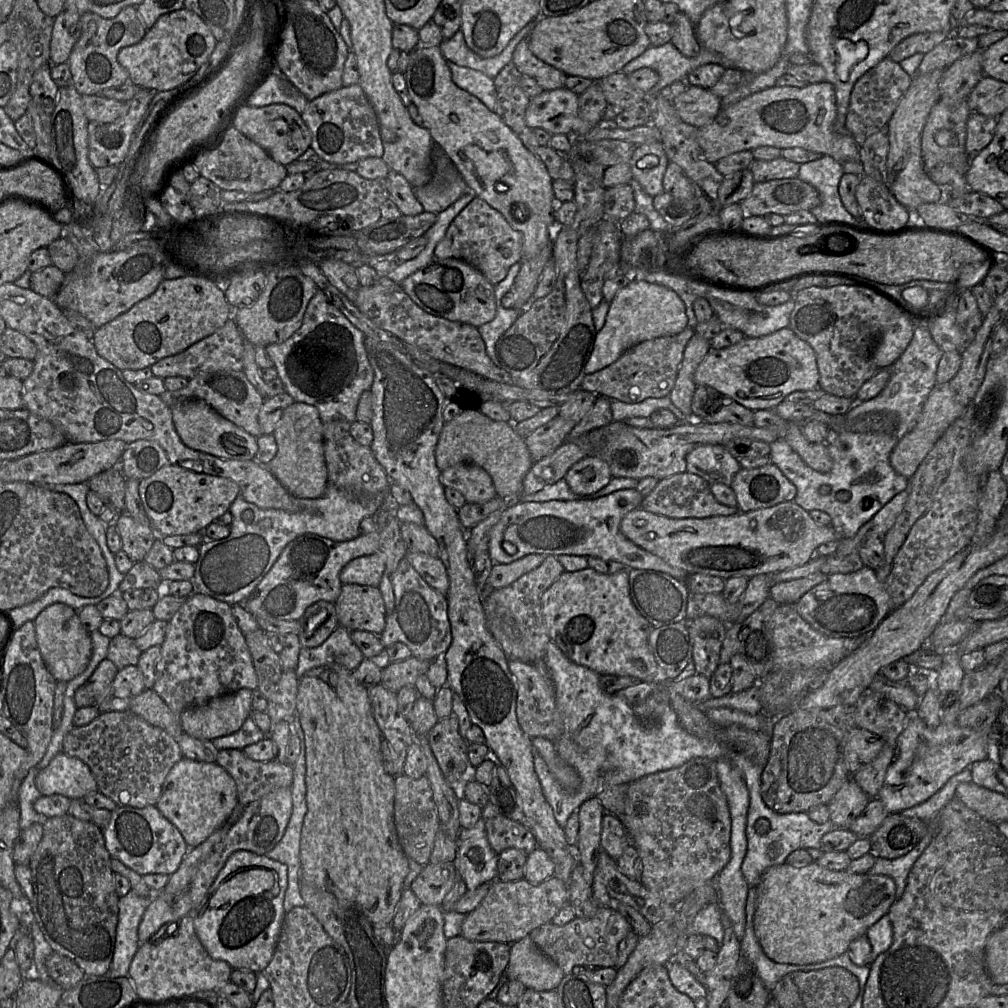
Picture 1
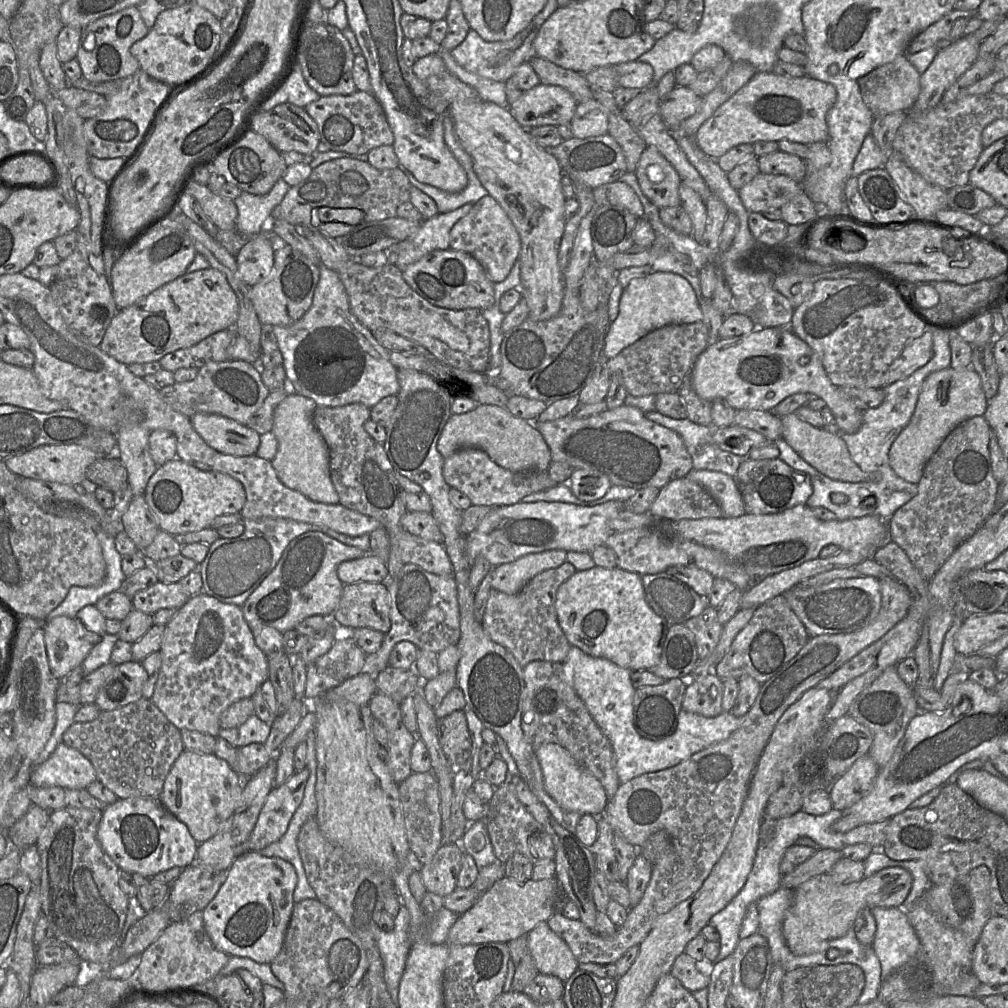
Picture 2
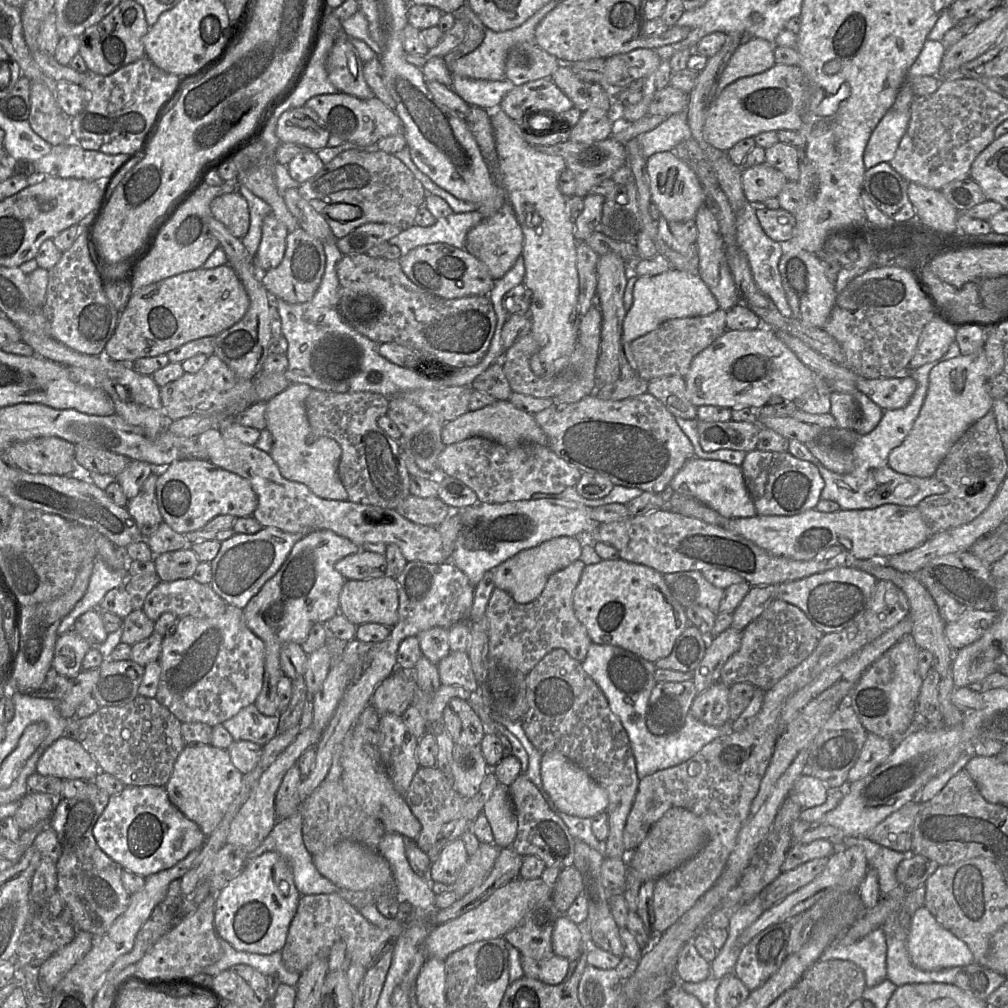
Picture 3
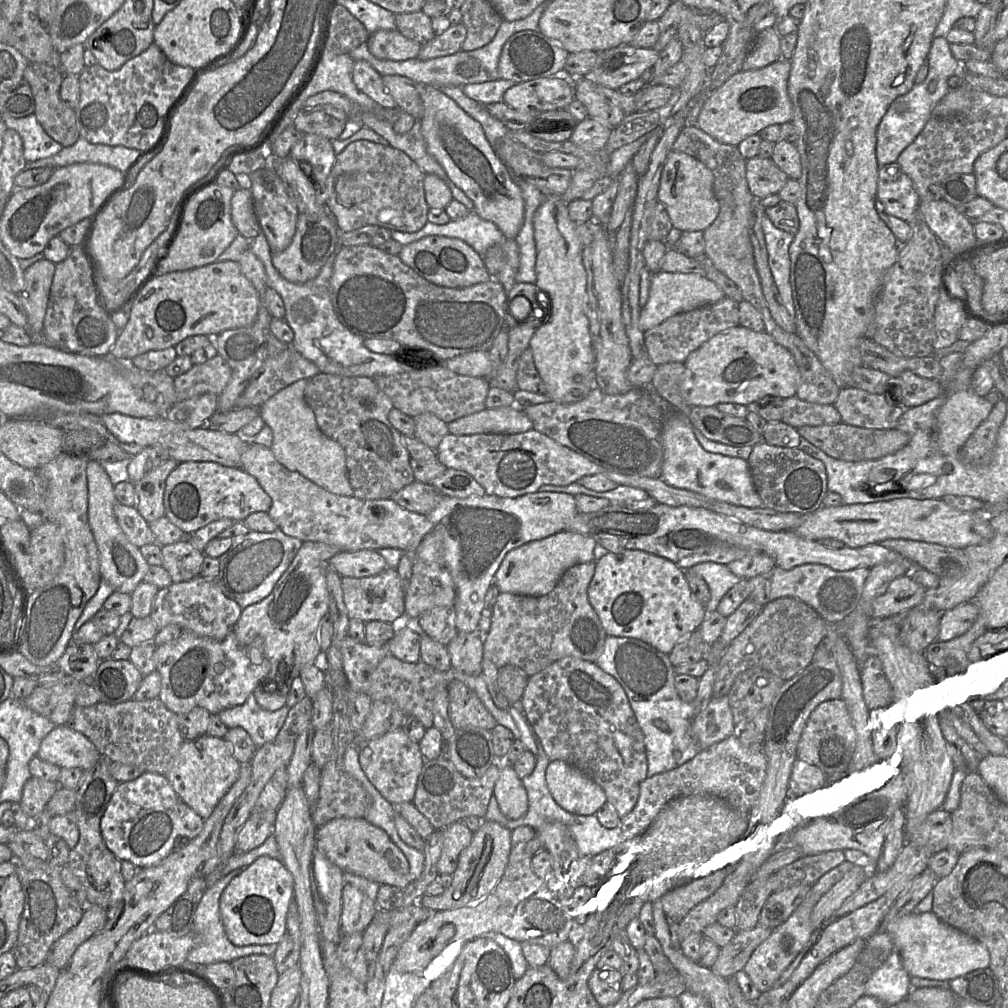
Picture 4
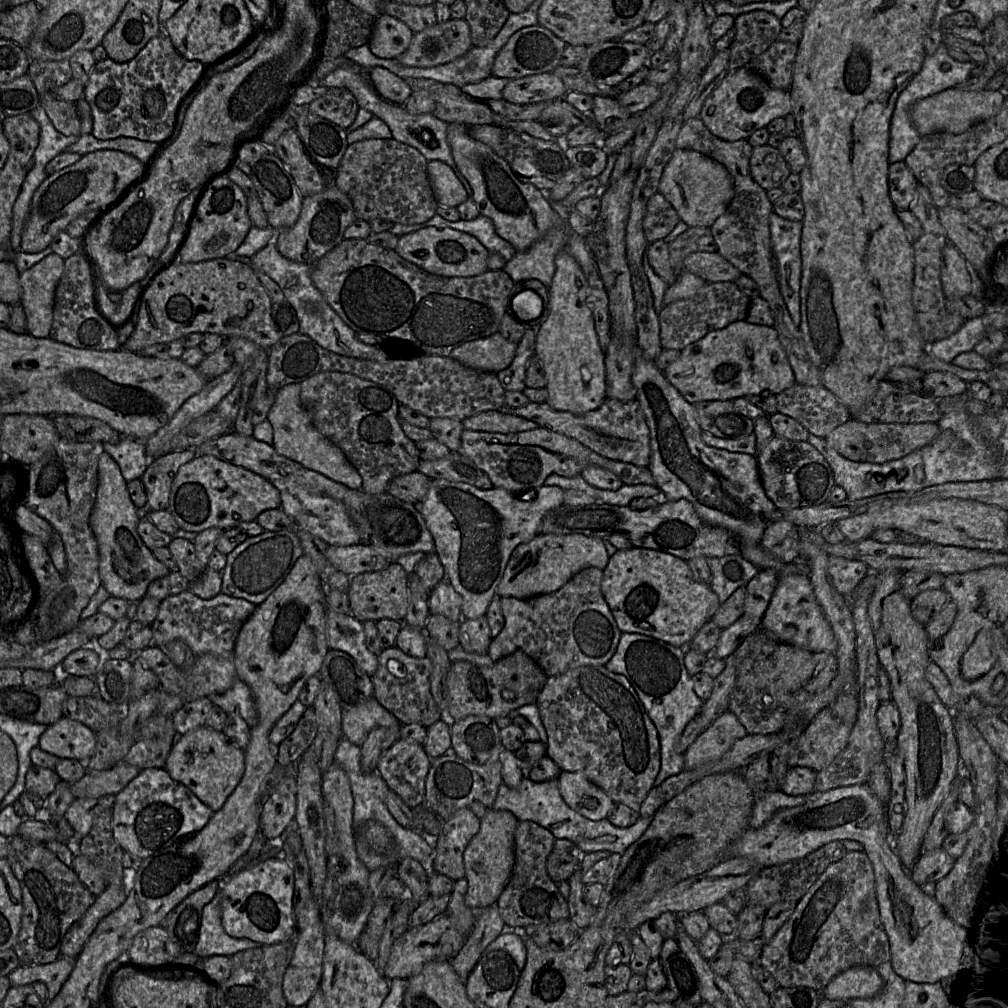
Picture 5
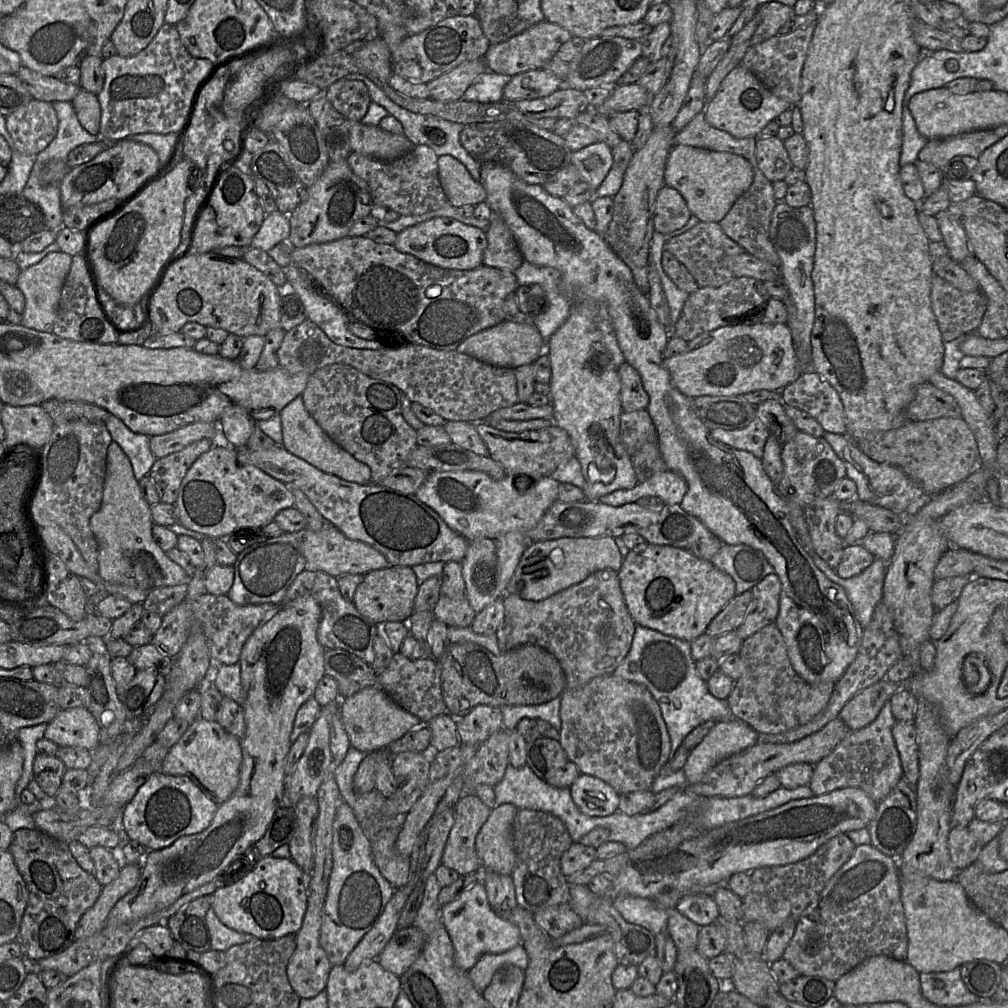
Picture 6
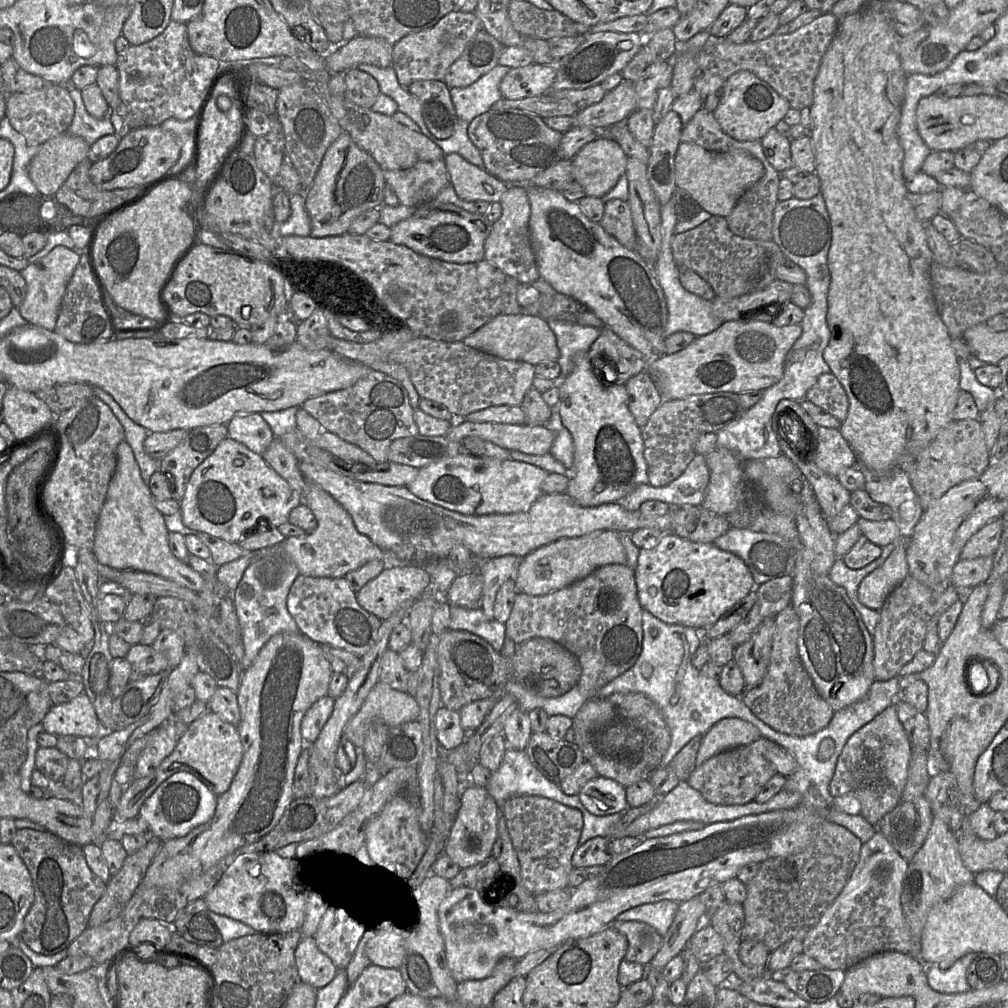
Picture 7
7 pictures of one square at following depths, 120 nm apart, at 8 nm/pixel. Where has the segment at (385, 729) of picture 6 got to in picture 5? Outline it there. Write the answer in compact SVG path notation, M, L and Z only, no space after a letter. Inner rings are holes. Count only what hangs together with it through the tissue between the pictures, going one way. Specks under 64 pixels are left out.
M374 697L362 704L342 710L343 737L359 747L374 728L394 724L402 725Z

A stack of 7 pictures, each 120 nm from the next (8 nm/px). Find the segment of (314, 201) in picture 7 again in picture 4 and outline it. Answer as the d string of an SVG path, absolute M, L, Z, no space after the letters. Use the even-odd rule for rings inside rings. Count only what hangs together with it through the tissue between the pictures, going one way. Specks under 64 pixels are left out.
M318 211L315 214L299 213L294 237L287 249L272 255L272 263L278 272L290 282L305 283L314 279L321 271L326 260L333 252L336 243L340 242L341 232L337 226L333 214L326 211Z

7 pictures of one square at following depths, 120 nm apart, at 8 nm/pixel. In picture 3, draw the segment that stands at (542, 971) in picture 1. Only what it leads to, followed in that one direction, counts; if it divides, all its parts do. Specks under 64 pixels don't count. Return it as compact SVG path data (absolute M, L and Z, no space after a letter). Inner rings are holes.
M565 915L560 916L555 923L552 934L552 952L570 962L582 953L581 928Z

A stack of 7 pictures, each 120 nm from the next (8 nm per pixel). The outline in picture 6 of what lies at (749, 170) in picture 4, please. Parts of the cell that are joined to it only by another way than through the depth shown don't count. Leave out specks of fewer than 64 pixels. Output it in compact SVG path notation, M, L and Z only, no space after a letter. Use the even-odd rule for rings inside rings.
M776 135L755 139L755 158L759 170L770 181L783 180L793 169L784 143Z

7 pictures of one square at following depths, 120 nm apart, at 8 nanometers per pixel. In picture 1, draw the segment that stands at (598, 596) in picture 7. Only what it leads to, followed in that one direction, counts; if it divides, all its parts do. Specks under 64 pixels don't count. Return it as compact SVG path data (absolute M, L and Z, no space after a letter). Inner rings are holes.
M547 556L539 567L510 585L499 589L489 588L487 595L484 595L487 628L508 659L523 663L544 660L551 638L542 614L541 596L564 572L563 565L555 556Z

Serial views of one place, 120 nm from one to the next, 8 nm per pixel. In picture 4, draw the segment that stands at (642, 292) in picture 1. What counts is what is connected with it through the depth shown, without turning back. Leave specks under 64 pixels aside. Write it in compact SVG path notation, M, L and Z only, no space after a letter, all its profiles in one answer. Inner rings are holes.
M660 271L651 274L648 300L641 308L639 317L639 328L642 332L648 331L676 314L715 303L726 296L714 282L694 273Z

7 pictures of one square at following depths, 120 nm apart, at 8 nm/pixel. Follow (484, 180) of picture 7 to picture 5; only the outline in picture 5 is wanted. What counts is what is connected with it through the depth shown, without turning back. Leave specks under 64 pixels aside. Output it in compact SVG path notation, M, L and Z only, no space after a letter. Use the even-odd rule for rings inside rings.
M440 160L427 164L427 174L439 206L458 207L468 200L468 194L453 169Z

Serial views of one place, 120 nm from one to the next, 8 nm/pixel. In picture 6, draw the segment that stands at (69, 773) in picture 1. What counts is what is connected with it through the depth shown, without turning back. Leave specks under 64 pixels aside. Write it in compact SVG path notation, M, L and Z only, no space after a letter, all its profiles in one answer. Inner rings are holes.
M88 708L62 709L47 724L44 738L58 746L82 747L92 751L99 745L99 728Z

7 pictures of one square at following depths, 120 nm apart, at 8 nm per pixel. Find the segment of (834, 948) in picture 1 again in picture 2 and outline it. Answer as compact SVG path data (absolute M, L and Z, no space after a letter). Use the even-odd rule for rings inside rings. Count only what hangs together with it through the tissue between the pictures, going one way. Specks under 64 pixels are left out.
M900 867L883 869L850 884L836 882L829 873L807 880L793 890L791 905L782 922L782 933L788 948L797 956L825 951L829 941L844 936L854 927L862 909L902 907L912 882L911 874Z

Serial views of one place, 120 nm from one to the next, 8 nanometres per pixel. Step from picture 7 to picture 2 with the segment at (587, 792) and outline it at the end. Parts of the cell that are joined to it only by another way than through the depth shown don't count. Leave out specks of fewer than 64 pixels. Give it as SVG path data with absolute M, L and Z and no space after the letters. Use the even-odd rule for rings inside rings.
M544 743L536 749L536 755L542 769L545 788L562 808L579 814L602 814L609 801L606 790L565 748L555 743Z

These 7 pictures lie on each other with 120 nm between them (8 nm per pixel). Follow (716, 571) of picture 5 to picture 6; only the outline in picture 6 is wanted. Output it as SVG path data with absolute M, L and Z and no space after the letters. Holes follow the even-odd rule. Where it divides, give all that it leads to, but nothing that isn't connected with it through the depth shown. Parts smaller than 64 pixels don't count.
M723 543L711 561L734 579L736 595L751 590L767 575L775 573L761 551L745 544Z

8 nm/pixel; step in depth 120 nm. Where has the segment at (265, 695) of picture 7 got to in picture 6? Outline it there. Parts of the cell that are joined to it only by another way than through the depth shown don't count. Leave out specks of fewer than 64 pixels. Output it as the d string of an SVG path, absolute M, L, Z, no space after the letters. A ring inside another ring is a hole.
M309 594L280 604L276 614L257 627L245 642L238 663L244 691L245 734L240 739L242 762L239 783L230 798L218 805L210 825L203 831L185 835L168 847L148 851L141 862L141 874L136 886L119 899L109 912L105 927L119 926L137 920L150 913L165 909L179 897L211 882L228 866L249 854L255 842L261 839L275 812L283 805L285 760L292 742L290 735L300 706L313 696L318 682L325 676L325 648L317 638L321 608Z

